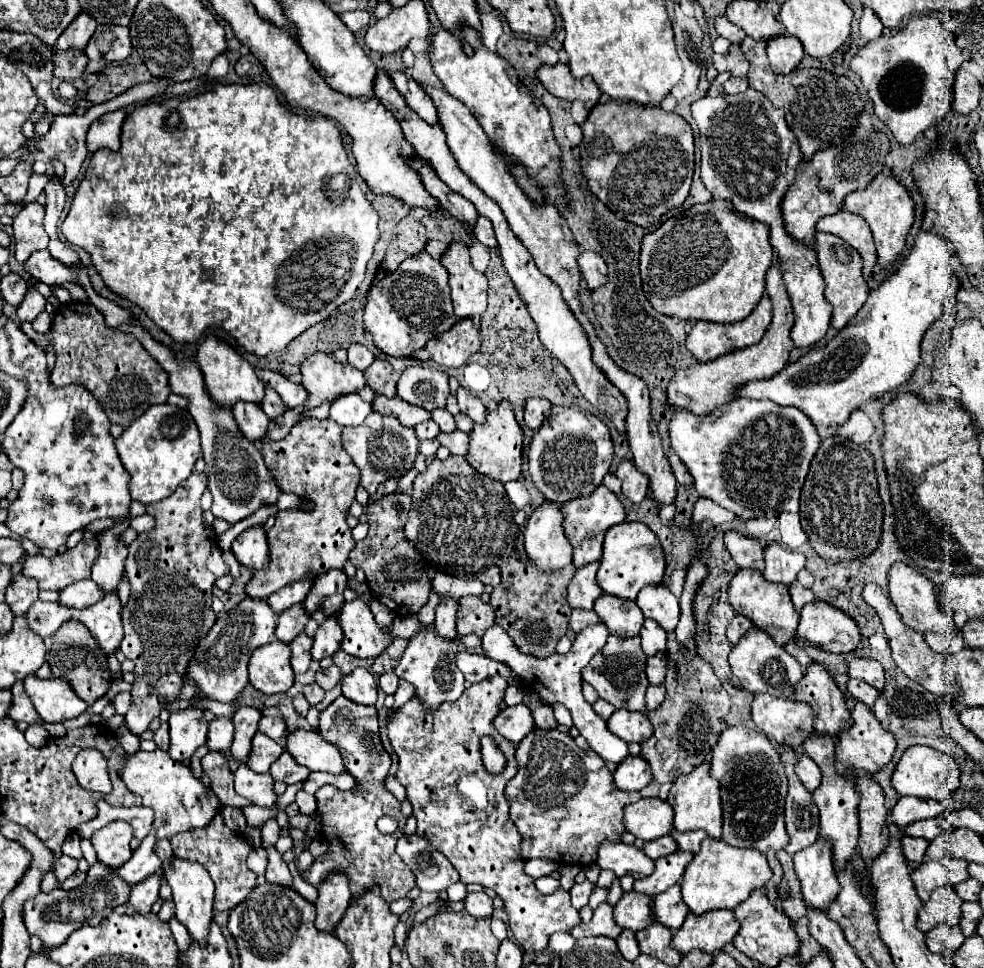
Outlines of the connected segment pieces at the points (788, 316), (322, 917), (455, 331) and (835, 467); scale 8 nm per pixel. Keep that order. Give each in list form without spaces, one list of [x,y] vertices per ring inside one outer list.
[[[777,260],[769,268],[765,280],[767,280],[767,294],[773,302],[773,320],[771,320],[763,340],[759,344],[753,344],[751,348],[743,348],[739,352],[729,352],[727,356],[721,356],[713,362],[697,362],[687,370],[677,370],[677,374],[673,376],[669,388],[667,388],[667,398],[669,398],[671,406],[689,408],[695,414],[709,414],[715,408],[727,404],[729,400],[735,400],[735,388],[739,384],[769,378],[787,364],[789,352],[793,350],[793,340],[791,340],[793,310],[791,310],[791,300],[785,290]]]
[[[329,872],[323,878],[323,884],[319,884],[319,898],[315,902],[317,908],[317,928],[333,932],[341,916],[345,914],[349,902],[351,902],[351,892],[347,888],[347,876],[341,872]]]
[[[459,320],[443,336],[431,338],[425,348],[433,360],[447,368],[459,368],[481,348],[481,328],[473,320]]]
[[[823,438],[819,452],[811,460],[811,468],[801,492],[801,526],[809,538],[811,548],[827,562],[839,560],[857,560],[859,556],[867,556],[875,552],[881,540],[881,522],[883,522],[883,500],[879,496],[879,484],[875,476],[875,462],[871,454],[851,440]]]

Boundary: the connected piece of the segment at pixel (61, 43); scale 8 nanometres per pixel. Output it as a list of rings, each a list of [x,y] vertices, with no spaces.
[[[81,12],[69,26],[67,30],[59,36],[57,40],[57,48],[59,50],[67,50],[67,48],[85,48],[89,38],[93,36],[97,24],[95,20],[91,20],[91,16],[87,16],[85,12]]]

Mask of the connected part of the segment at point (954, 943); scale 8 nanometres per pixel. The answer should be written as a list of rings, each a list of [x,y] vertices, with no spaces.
[[[951,926],[951,932],[947,934],[947,950],[957,952],[963,942],[965,942],[965,936],[963,932],[959,932],[959,926]]]

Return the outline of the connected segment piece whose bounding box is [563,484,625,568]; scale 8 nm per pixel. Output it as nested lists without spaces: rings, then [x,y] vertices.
[[[603,484],[599,488],[595,488],[595,492],[591,496],[581,496],[581,498],[575,498],[575,500],[563,504],[563,512],[567,514],[565,522],[563,522],[563,528],[565,528],[567,540],[573,546],[573,564],[575,564],[575,568],[581,568],[589,562],[599,560],[601,558],[601,544],[603,544],[603,536],[605,536],[607,528],[611,528],[611,526],[625,520],[623,504]]]

